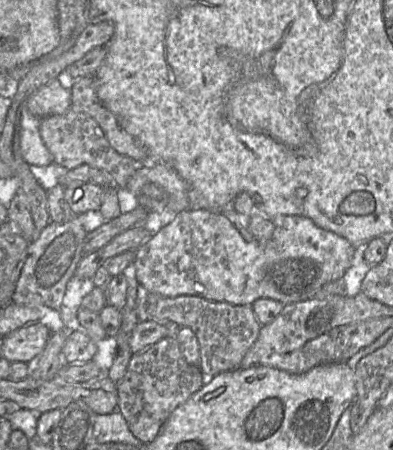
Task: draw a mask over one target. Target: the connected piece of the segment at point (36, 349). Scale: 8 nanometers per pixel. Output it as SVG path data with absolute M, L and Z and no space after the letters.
M40 320L29 323L3 337L1 355L11 363L28 363L38 359L50 336L49 329Z

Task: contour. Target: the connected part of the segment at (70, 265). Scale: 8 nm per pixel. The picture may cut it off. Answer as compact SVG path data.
M80 216L62 224L50 221L37 237L29 242L14 270L15 289L12 303L28 307L47 306L58 309L61 306L67 283L74 275L83 256L82 247L86 235L87 231Z

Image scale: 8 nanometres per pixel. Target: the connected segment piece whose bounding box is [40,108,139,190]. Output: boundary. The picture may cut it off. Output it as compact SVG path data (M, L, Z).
M70 108L63 114L46 116L41 119L40 135L53 162L68 170L89 165L111 175L114 186L125 190L136 175L139 163L112 148L97 121L86 113Z

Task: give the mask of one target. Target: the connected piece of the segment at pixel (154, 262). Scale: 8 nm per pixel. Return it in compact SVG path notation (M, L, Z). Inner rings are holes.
M204 209L178 212L171 223L135 250L133 267L136 280L149 293L163 297L195 295L234 305L252 305L260 298L268 298L287 305L314 298L324 285L344 276L355 250L345 238L317 226L304 216L284 216L274 222L276 228L270 239L248 242L221 212Z

